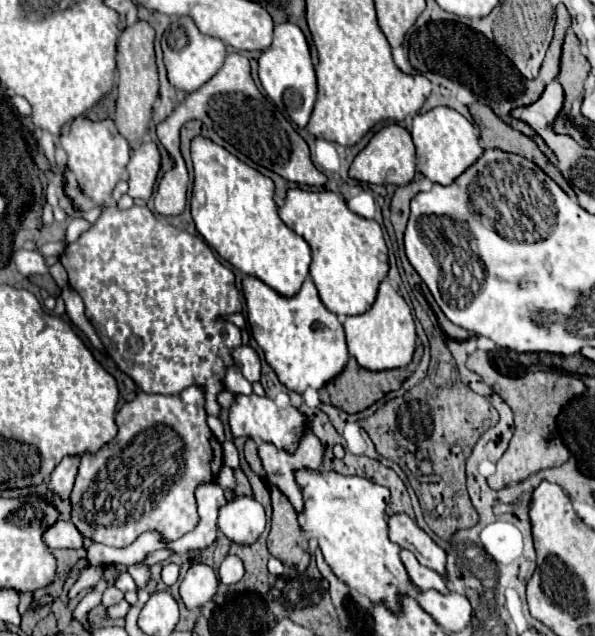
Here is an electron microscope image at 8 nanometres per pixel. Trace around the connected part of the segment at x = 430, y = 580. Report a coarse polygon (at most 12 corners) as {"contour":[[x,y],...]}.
{"contour":[[404,549],[400,559],[420,591],[450,593],[440,575]]}

